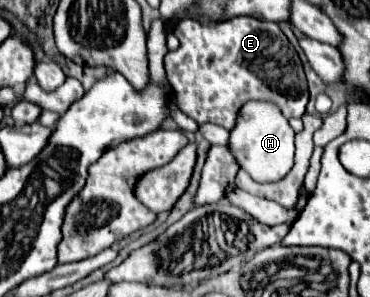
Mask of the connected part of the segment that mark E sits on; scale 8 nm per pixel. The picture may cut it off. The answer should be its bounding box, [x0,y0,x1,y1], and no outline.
[165,18,309,130]

